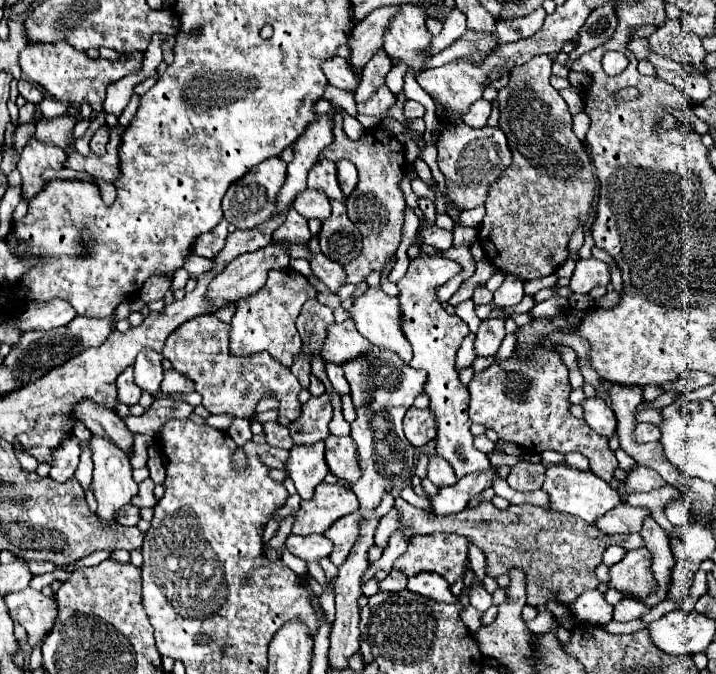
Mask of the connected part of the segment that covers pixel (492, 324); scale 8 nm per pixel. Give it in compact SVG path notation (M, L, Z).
M486 318L482 320L476 334L476 354L478 356L494 356L506 336L504 318Z

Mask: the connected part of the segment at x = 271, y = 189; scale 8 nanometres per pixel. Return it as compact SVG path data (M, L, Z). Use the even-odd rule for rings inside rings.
M270 158L264 160L262 164L258 164L256 170L250 170L248 174L244 174L240 180L236 180L224 200L222 200L222 210L224 210L224 218L236 226L236 230L252 230L256 228L256 224L262 224L264 220L272 218L274 212L274 204L276 204L276 194L282 188L286 180L286 162L282 158Z

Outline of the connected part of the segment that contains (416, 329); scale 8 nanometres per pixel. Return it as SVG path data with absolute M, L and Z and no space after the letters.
M424 254L410 258L410 266L406 276L402 276L398 284L398 300L400 300L400 328L404 328L404 336L412 344L414 356L410 366L426 370L428 384L424 384L424 394L430 398L430 412L436 418L438 434L436 434L436 452L450 462L456 472L456 478L462 478L470 472L484 472L490 468L486 454L474 448L474 436L470 432L470 418L468 418L468 388L460 382L456 370L456 352L464 336L470 334L466 322L456 314L448 314L442 304L438 302L436 290L446 284L452 276L460 274L462 268L458 262L444 258L442 254Z

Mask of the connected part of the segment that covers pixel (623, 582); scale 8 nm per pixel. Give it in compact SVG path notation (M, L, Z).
M636 548L626 552L624 560L610 568L610 588L622 590L628 596L648 596L656 586L650 574L652 554L646 548Z

